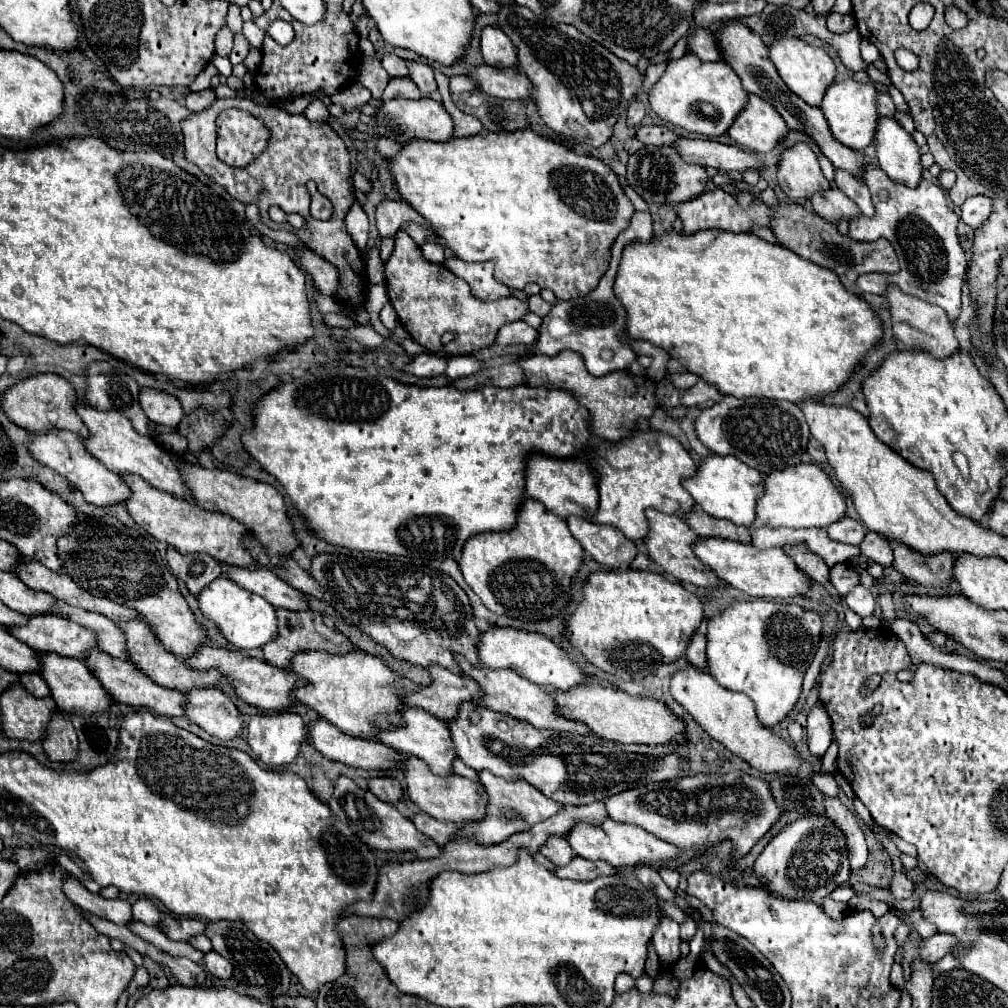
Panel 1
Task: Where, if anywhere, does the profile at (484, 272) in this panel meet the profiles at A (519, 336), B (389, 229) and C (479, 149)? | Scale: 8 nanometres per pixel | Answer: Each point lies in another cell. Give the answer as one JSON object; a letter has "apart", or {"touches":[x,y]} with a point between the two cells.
{"A":"apart","B":"apart","C":{"touches":[493,269]}}

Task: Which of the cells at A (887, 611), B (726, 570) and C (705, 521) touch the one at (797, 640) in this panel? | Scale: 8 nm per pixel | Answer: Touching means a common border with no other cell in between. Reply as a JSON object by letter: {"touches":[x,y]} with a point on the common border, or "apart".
{"A":"apart","B":{"touches":[767,598]},"C":"apart"}

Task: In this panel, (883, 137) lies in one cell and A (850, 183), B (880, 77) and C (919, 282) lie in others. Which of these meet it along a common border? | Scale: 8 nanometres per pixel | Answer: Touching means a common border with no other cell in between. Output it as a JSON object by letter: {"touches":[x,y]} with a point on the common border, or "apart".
{"A":"apart","B":"apart","C":{"touches":[897,181]}}

